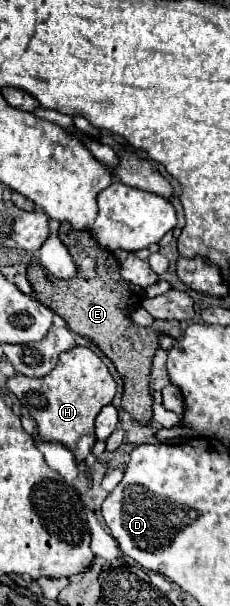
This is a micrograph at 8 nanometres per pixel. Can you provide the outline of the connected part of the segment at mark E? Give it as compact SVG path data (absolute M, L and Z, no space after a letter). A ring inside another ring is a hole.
M98 248L98 274L94 278L72 278L58 280L52 278L42 266L28 268L28 280L36 292L36 298L48 306L52 312L62 316L68 328L82 338L96 344L116 366L118 374L124 380L122 408L140 424L148 424L152 418L152 392L150 392L150 366L154 352L158 350L156 328L144 328L130 320L132 298L140 296L134 292L134 286L120 276L120 264L114 254Z

